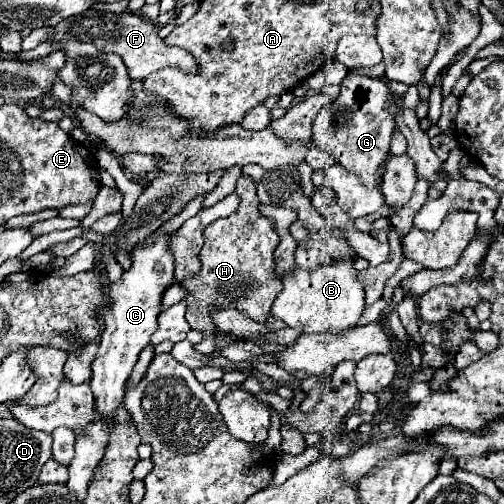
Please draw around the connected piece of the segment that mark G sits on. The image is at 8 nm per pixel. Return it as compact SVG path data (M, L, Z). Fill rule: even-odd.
M347 75L341 81L341 93L331 103L325 105L313 123L313 143L335 157L345 169L359 175L367 187L379 183L379 165L383 163L393 131L397 129L395 117L399 115L399 105L393 101L393 93L383 79L367 75Z

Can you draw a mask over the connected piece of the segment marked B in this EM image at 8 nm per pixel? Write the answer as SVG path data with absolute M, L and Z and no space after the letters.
M329 261L327 265L315 271L293 269L293 273L283 281L283 291L277 295L271 315L281 319L289 327L297 327L303 333L333 333L343 335L357 325L365 309L365 291L357 281L357 271L349 261L337 263Z

